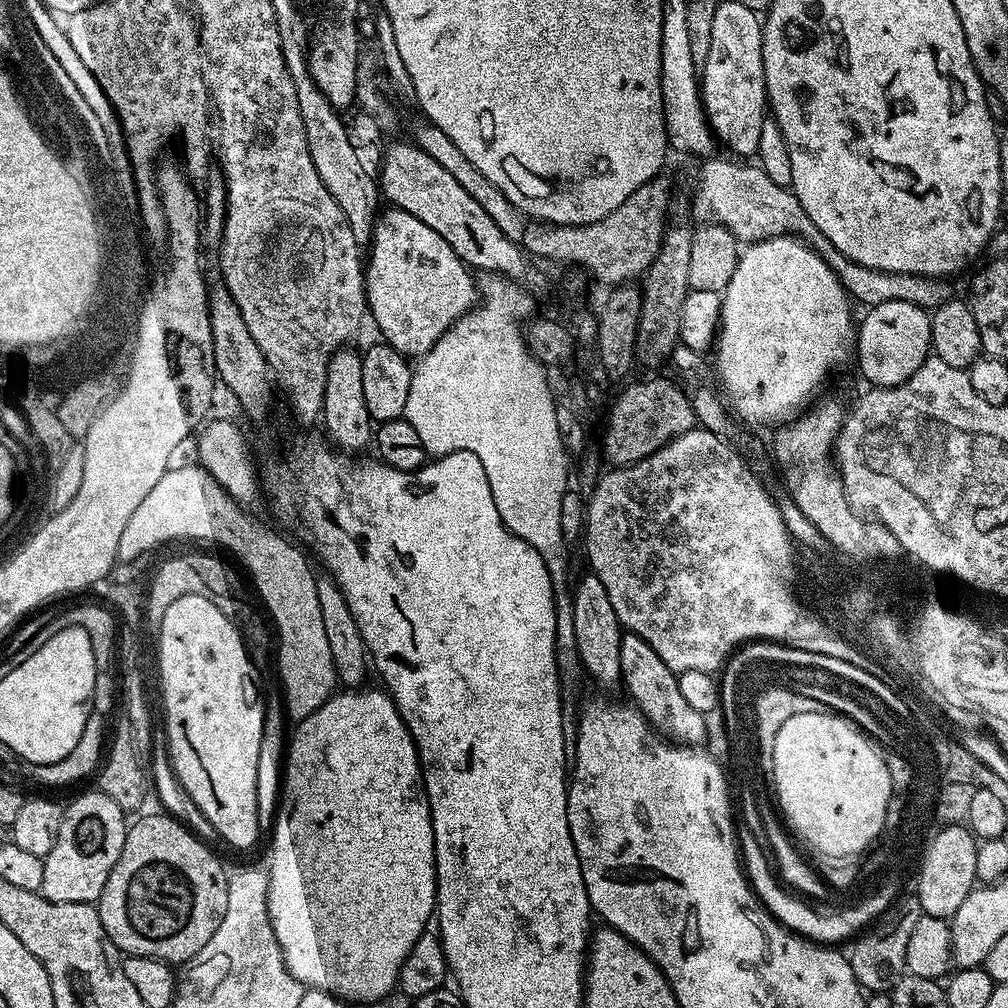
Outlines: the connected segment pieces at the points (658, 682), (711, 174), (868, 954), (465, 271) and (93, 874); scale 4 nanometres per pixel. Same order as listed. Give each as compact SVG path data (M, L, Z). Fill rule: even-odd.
M628 632L621 637L619 666L622 684L625 684L634 700L632 702L649 723L656 722L664 728L676 726L680 732L688 728L686 724L698 724L697 711L690 709L686 698L683 698L682 692L678 690L678 686L672 688L672 684L677 684L677 673L672 672L662 658L654 653L654 648L636 633ZM666 684L670 686L666 688ZM666 702L668 706L672 706L672 714L669 718L666 717L666 706L664 706Z
M705 159L696 174L694 208L703 221L722 225L742 244L760 243L774 237L795 235L792 225L800 218L799 204L795 195L778 183L758 166L744 166L730 160Z
M914 894L901 895L878 917L874 930L869 929L850 951L850 963L854 970L855 980L861 988L872 994L884 994L891 991L893 985L905 971L906 947L910 940L914 922L922 915L920 900Z
M389 207L388 212L381 211L374 225L372 239L370 241L370 249L372 253L366 256L366 271L364 275L364 292L367 296L367 311L370 313L370 320L376 323L376 328L381 332L386 343L397 349L401 355L407 358L419 358L436 345L438 338L442 338L442 334L446 334L446 330L452 327L457 320L461 320L467 312L472 311L478 300L478 284L472 281L473 273L468 265L464 264L458 258L458 254L454 254L454 250L450 246L450 242L446 242L446 238L442 238L442 234L434 234L434 230L430 230L430 226L426 226L426 222L418 222L418 218L414 218L414 214L406 214L406 210L401 208Z
M98 790L78 797L72 805L64 808L58 842L54 842L54 850L43 857L40 892L50 902L91 904L99 901L106 878L110 878L110 870L114 870L122 854L127 833L126 814L110 798Z

